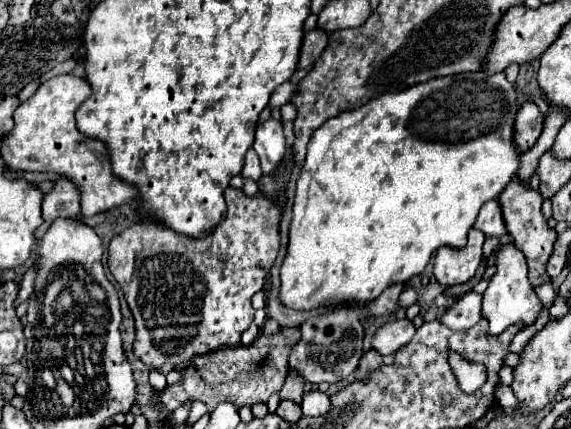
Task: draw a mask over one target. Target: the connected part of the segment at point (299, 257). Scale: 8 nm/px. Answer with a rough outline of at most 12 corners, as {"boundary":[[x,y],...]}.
{"boundary":[[505,73],[311,135],[281,303],[369,301],[521,167]]}

